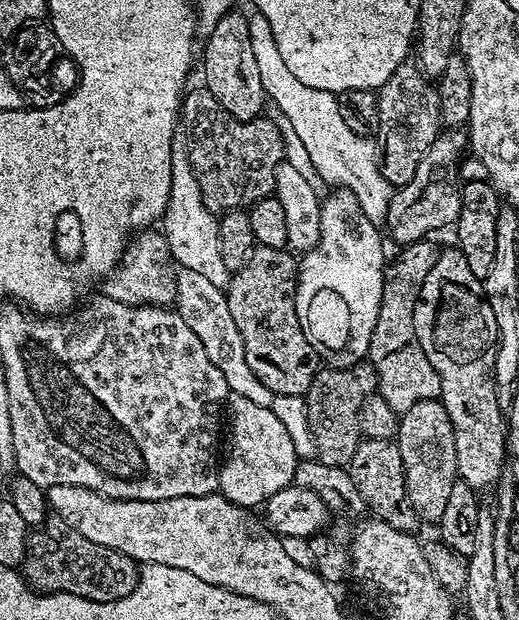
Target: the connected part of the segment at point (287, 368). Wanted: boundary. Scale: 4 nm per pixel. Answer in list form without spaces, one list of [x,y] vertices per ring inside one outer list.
[[[257,246],[240,268],[231,272],[226,283],[226,294],[230,305],[230,314],[234,317],[234,325],[238,325],[238,333],[242,333],[242,345],[246,349],[246,361],[250,369],[270,389],[273,395],[307,396],[310,385],[316,380],[317,371],[321,370],[322,359],[310,345],[306,333],[300,324],[296,312],[296,285],[298,282],[298,263],[291,250],[282,247]]]

